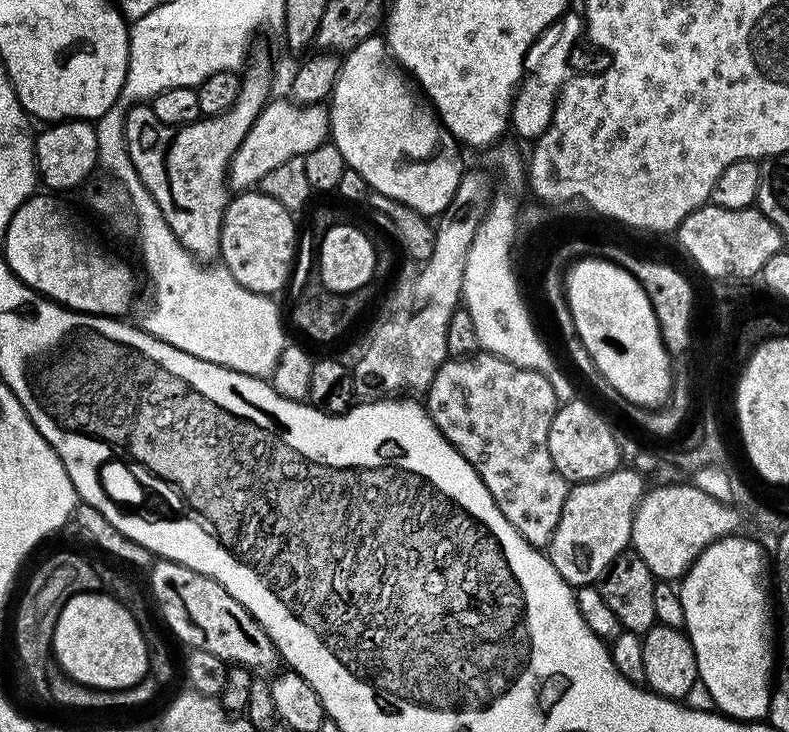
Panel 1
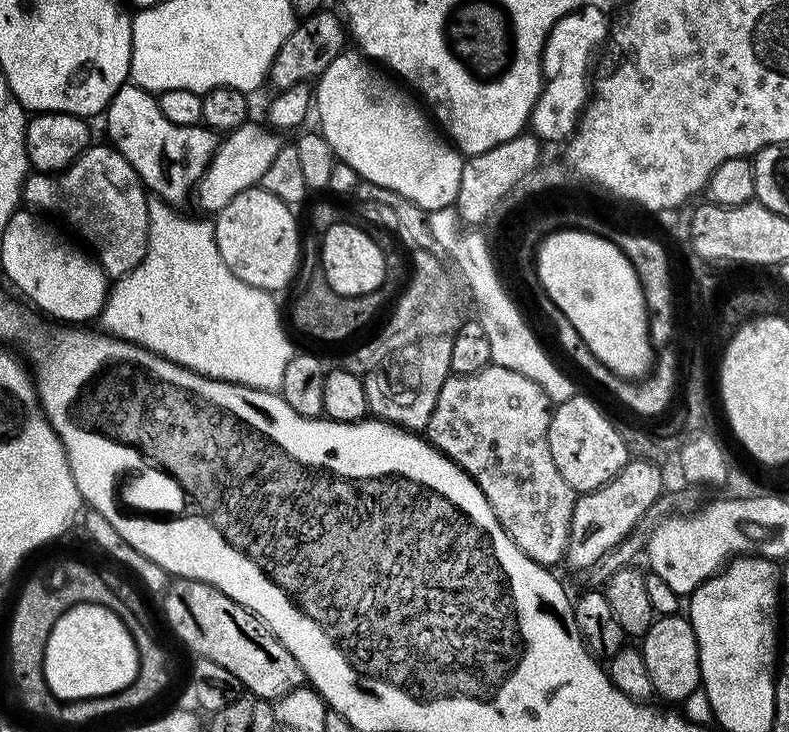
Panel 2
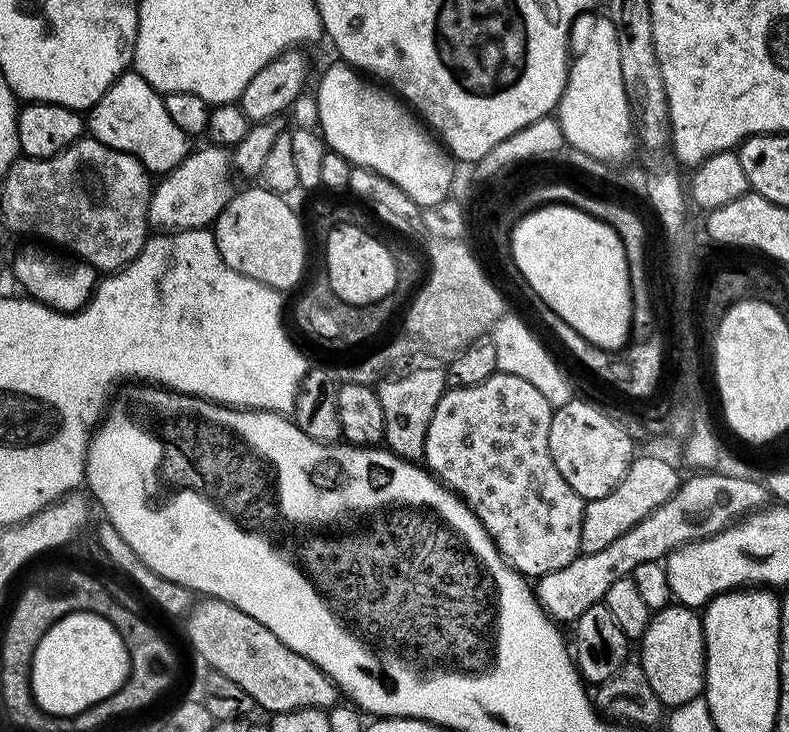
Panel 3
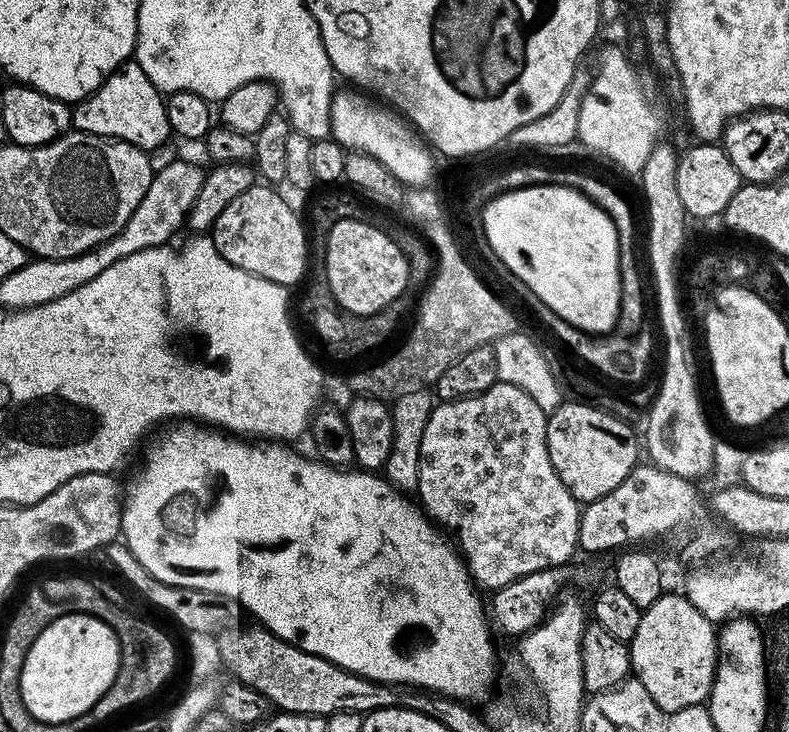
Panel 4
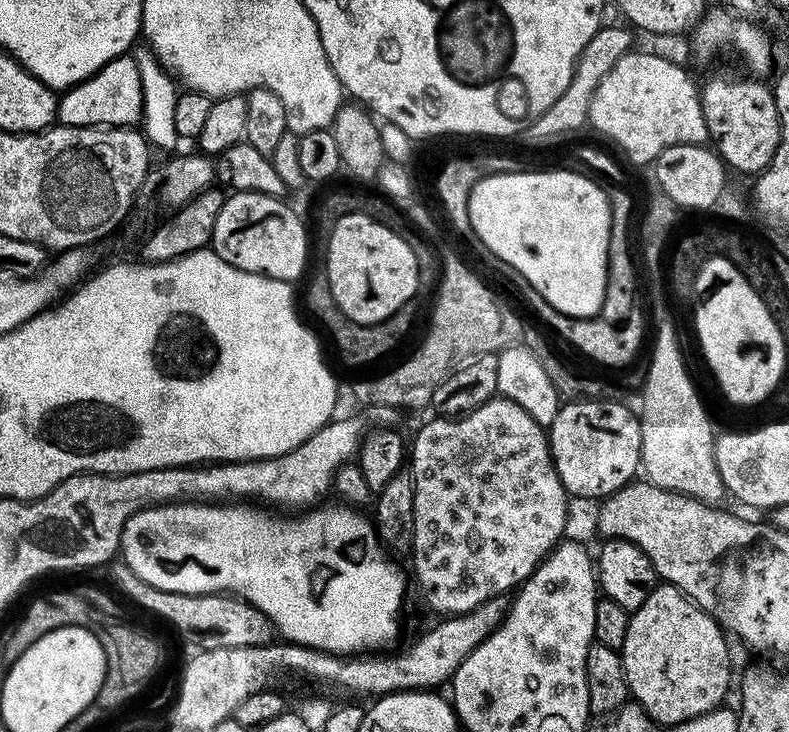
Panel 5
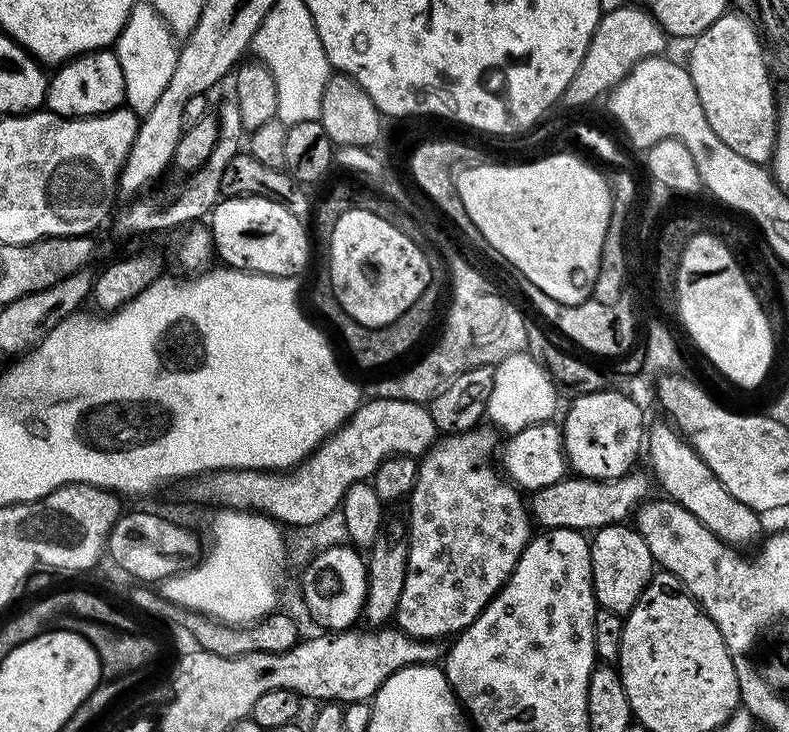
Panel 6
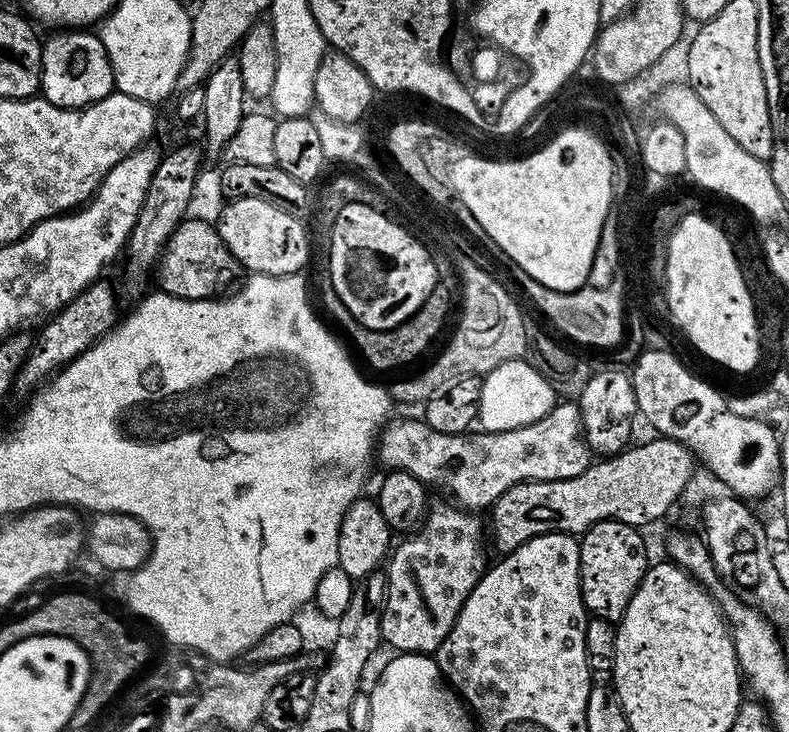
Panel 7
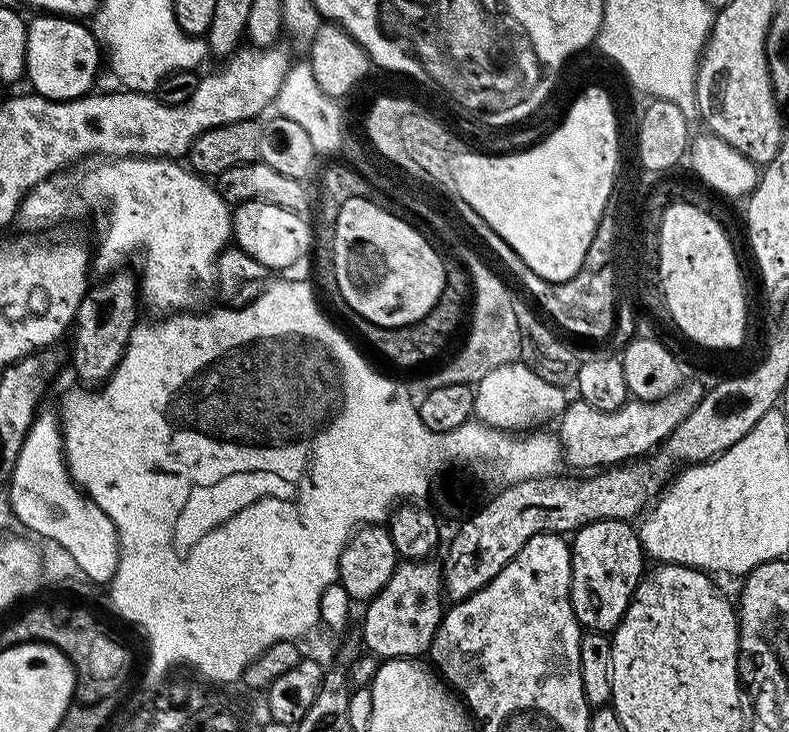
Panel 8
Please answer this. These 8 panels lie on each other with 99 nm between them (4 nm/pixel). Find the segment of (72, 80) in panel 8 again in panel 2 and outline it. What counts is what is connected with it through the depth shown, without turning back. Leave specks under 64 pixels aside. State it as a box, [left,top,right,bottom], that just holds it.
[106,82,217,206]

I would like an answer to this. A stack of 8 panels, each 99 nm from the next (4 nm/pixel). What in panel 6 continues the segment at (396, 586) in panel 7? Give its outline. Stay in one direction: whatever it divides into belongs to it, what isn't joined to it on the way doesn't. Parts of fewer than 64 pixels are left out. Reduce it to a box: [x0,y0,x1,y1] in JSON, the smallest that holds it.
[394,426,534,642]

